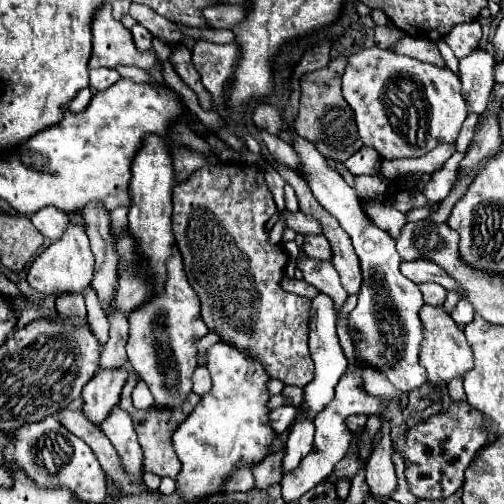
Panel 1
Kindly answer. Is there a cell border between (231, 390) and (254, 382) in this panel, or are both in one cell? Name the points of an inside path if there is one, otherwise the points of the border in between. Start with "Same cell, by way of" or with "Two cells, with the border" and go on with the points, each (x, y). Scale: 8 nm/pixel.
Same cell, by way of (246, 389)

